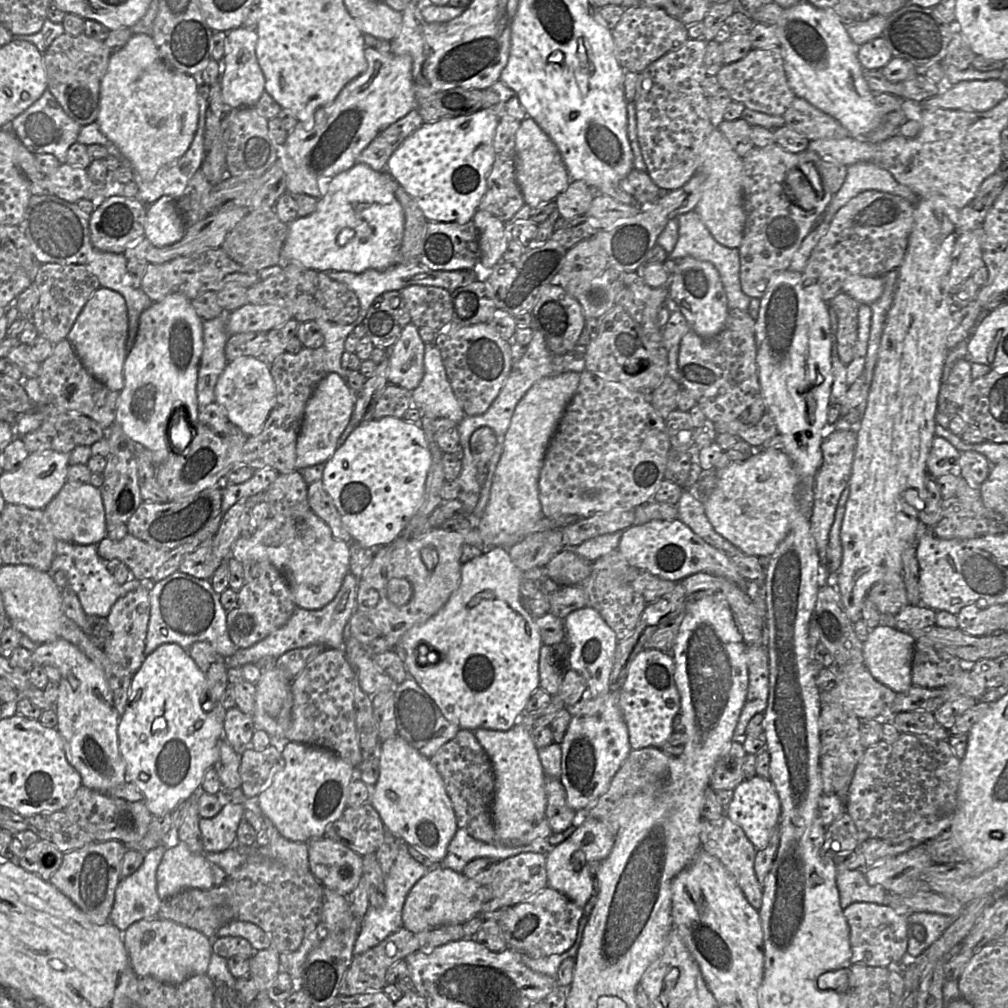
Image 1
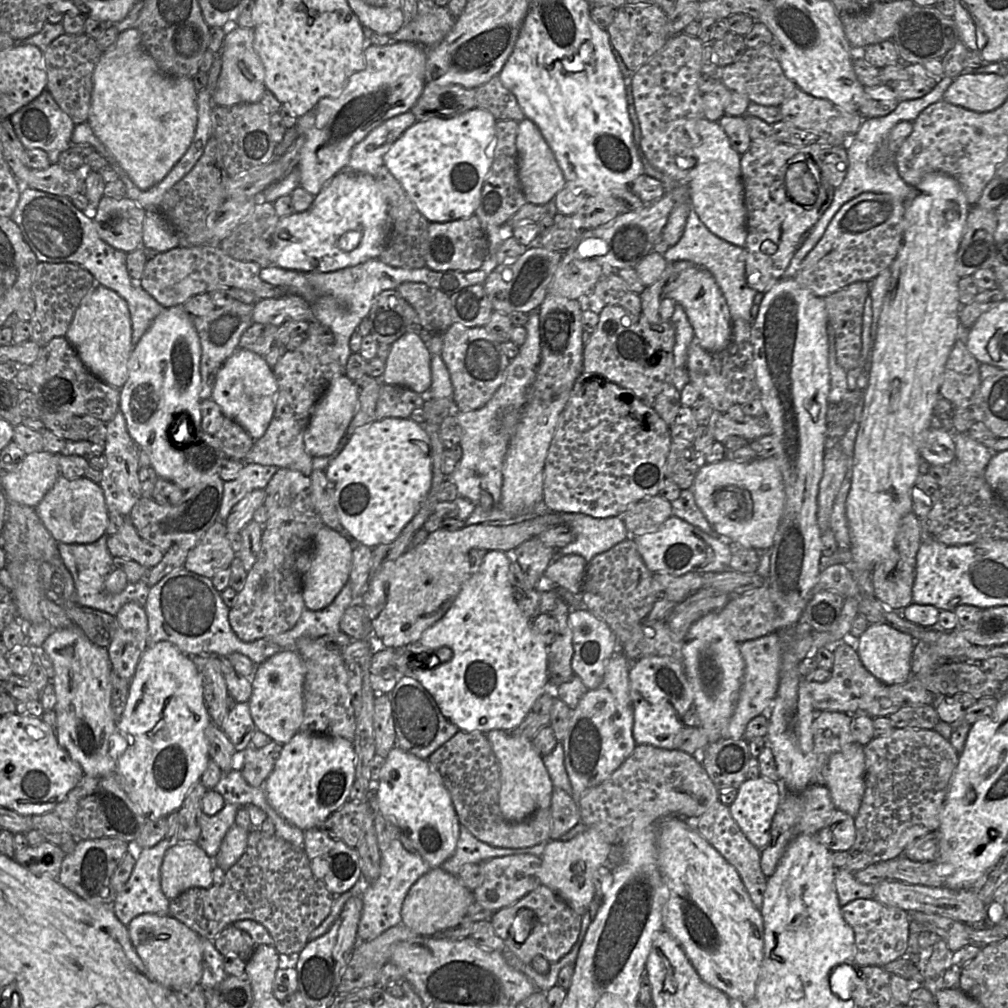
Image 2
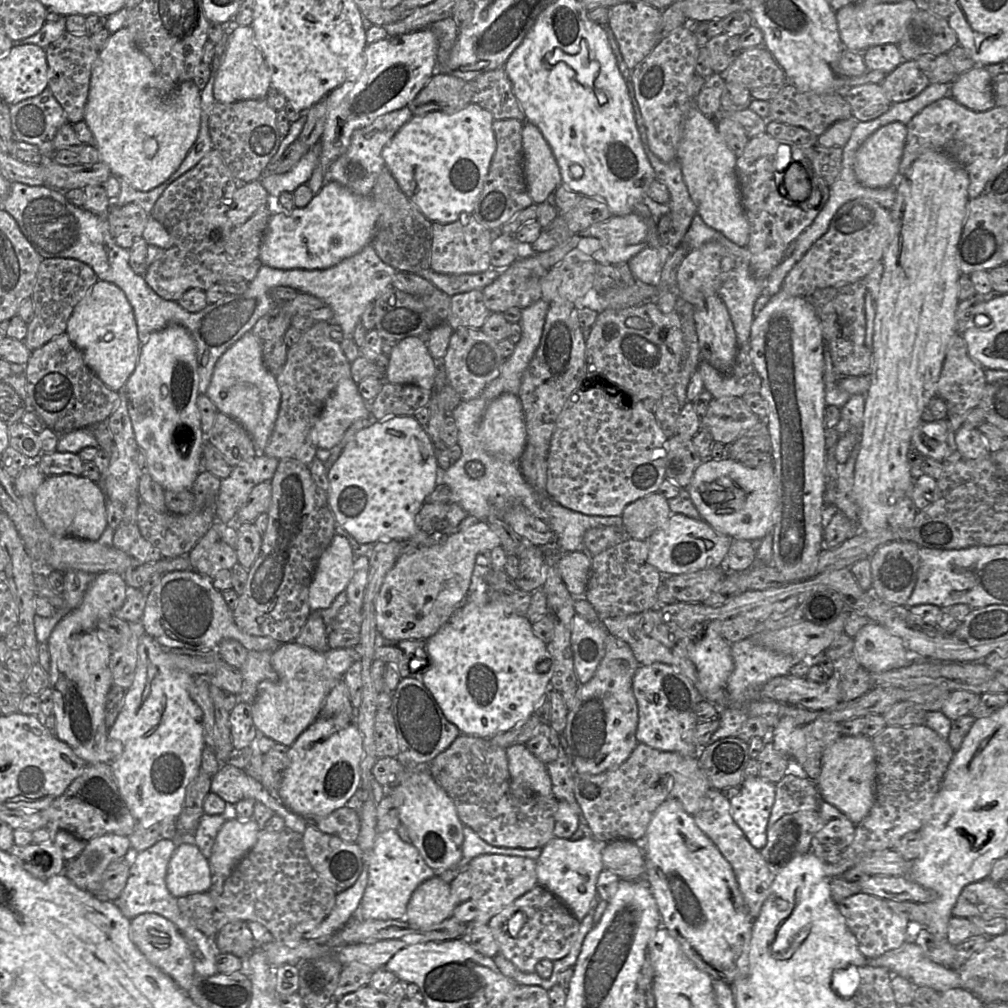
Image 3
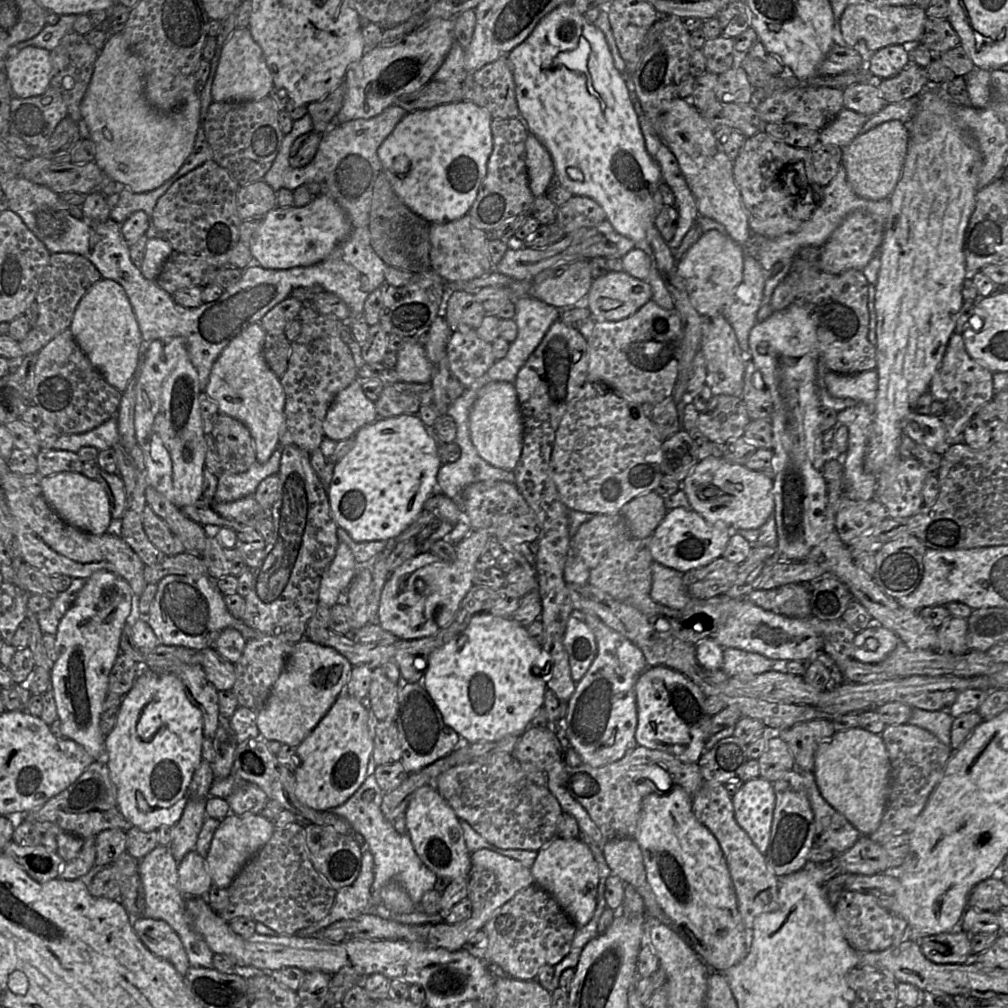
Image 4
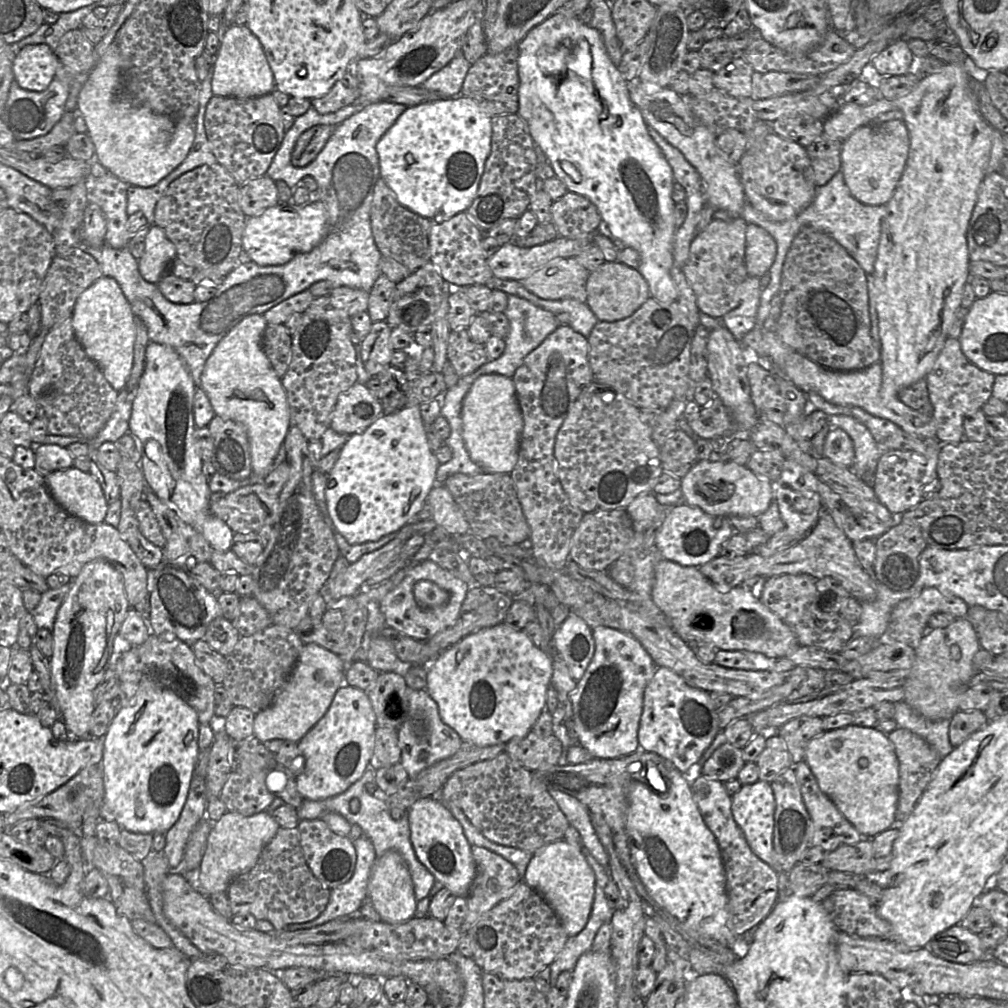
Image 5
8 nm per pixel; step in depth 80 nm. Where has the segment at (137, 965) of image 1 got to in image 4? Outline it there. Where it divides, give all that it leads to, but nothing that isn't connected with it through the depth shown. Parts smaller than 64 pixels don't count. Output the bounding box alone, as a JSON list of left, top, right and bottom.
[132,917,190,978]

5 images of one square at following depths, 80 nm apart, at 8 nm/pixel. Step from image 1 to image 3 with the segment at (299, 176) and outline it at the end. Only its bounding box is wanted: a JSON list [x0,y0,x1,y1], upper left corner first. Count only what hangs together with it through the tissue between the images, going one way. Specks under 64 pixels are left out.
[307,28,438,195]

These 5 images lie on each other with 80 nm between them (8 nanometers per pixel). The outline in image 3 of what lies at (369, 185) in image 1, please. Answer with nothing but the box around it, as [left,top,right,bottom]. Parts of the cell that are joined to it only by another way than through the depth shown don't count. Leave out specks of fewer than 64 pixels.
[258,182,379,270]

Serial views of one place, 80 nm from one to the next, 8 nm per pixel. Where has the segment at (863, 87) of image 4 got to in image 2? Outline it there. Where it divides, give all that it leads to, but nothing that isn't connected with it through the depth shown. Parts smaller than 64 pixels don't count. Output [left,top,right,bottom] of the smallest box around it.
[858,84,899,119]

